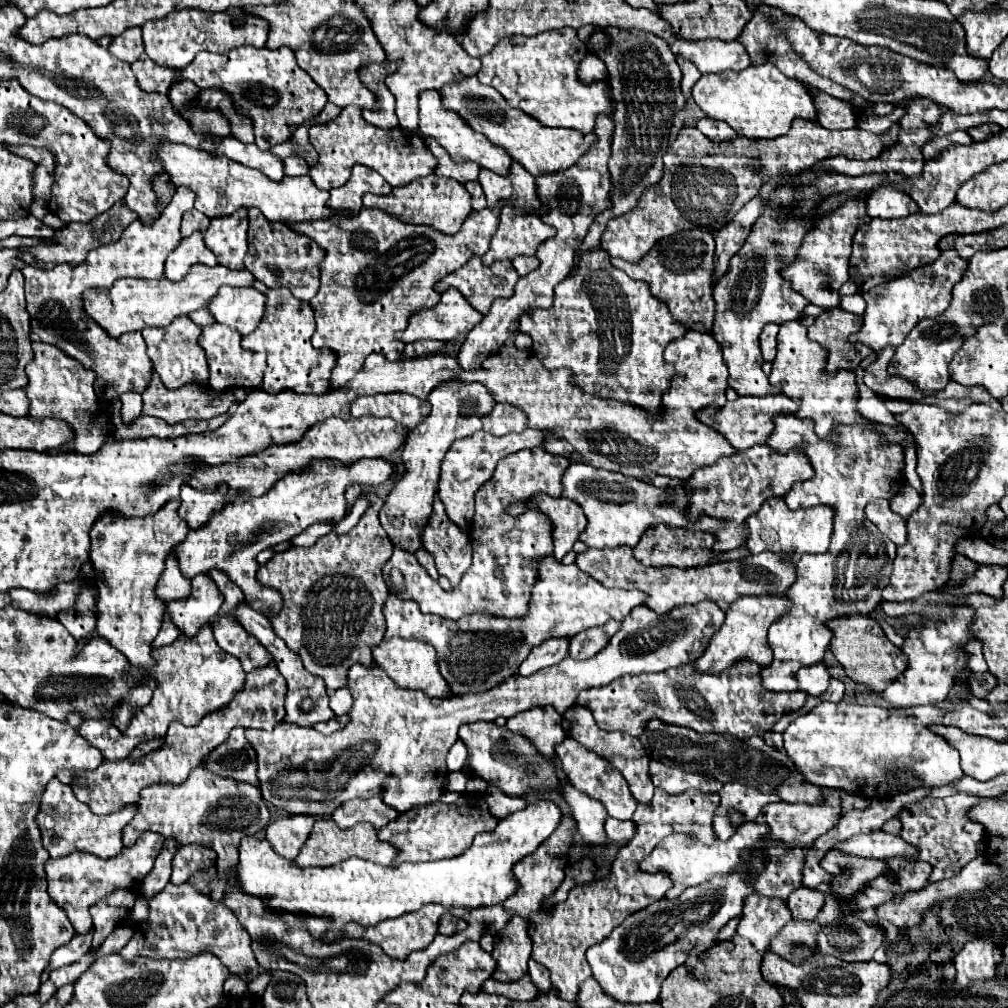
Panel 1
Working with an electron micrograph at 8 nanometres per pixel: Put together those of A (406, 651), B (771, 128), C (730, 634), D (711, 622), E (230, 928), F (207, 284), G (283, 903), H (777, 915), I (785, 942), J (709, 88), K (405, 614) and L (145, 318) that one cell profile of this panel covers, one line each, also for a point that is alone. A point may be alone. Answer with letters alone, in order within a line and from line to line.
A
B J
C
D
E
F L
G
H
I
K

